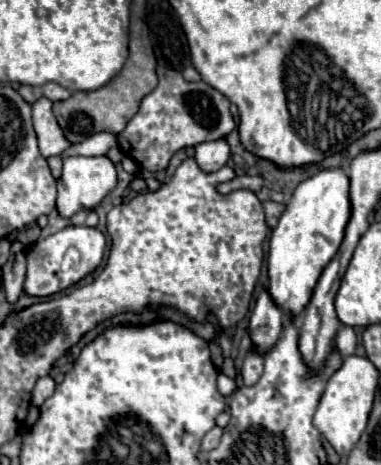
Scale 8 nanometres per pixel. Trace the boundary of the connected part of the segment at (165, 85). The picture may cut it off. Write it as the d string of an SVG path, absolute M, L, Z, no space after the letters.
M159 67L157 75L159 85L141 101L137 115L117 135L121 151L151 173L165 171L175 151L183 147L195 147L205 141L225 139L235 129L235 121L229 111L229 99L221 91L205 81L189 83L175 69Z

